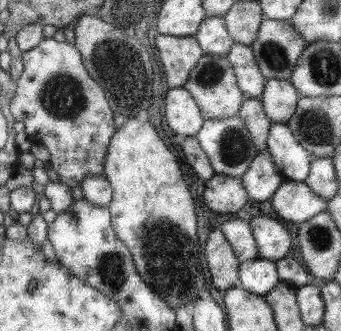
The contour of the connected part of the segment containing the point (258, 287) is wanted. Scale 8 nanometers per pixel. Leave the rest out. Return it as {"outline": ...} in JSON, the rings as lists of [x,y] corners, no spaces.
{"outline":[[[261,257],[240,262],[239,285],[255,295],[269,294],[279,283],[275,264],[274,261],[265,261]]]}

